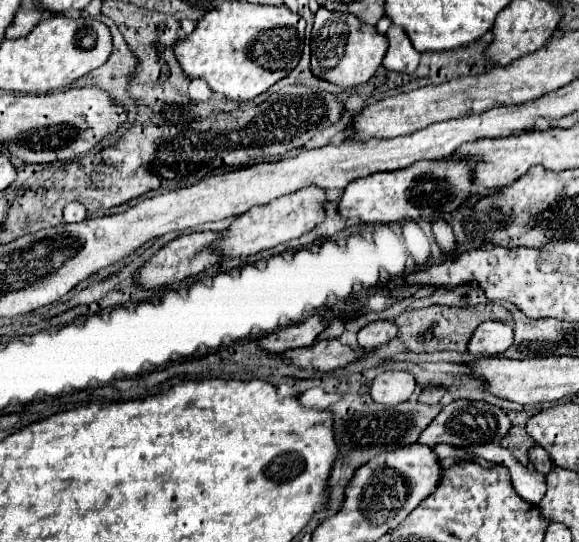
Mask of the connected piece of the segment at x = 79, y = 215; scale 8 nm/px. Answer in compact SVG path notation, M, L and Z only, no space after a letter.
M72 201L72 203L68 203L64 207L64 219L66 219L66 223L80 223L86 217L88 217L86 215L86 207L82 203L78 203L78 201Z

